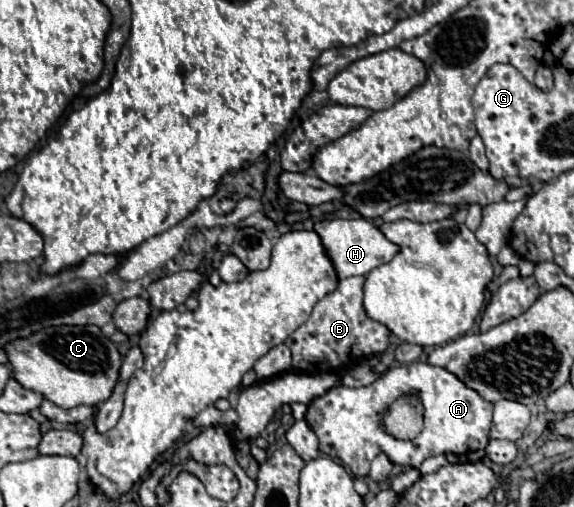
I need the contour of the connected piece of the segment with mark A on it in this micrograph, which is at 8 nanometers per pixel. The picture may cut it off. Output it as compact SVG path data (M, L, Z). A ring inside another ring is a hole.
M415 361L409 367L399 365L387 369L381 375L381 379L377 379L367 387L359 389L351 389L345 385L333 387L325 395L309 403L307 423L319 437L319 449L325 455L341 459L341 463L347 465L353 471L353 475L365 477L369 473L371 459L379 451L387 453L393 463L405 467L419 467L423 459L431 455L439 453L465 455L469 451L485 449L489 441L491 411L493 403L485 401L475 389L467 387L457 375L449 373L443 367ZM423 409L425 409L425 427L423 427ZM383 423L387 431L391 431L391 435L385 431ZM401 439L405 441L413 439L413 441L403 443Z

